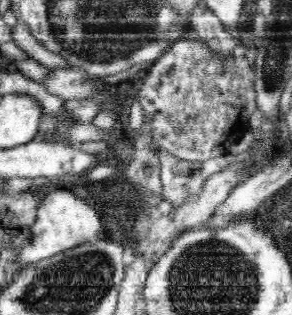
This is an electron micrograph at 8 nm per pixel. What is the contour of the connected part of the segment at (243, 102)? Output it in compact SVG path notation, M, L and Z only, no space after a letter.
M187 35L175 40L151 65L138 100L154 145L181 159L205 160L228 153L229 146L250 130L256 90L248 74L252 68L242 56L230 62L230 74L223 77L217 73L221 62Z

